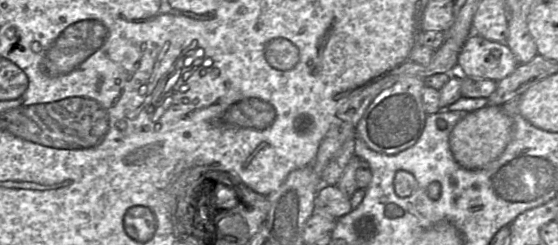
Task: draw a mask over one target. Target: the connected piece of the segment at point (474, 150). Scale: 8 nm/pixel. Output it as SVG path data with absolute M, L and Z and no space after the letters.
M490 105L468 112L453 127L449 146L456 162L468 170L482 169L495 161L504 151L512 135L513 120L498 105Z

